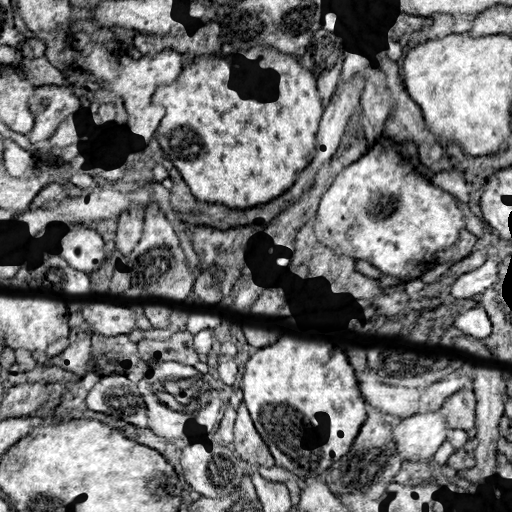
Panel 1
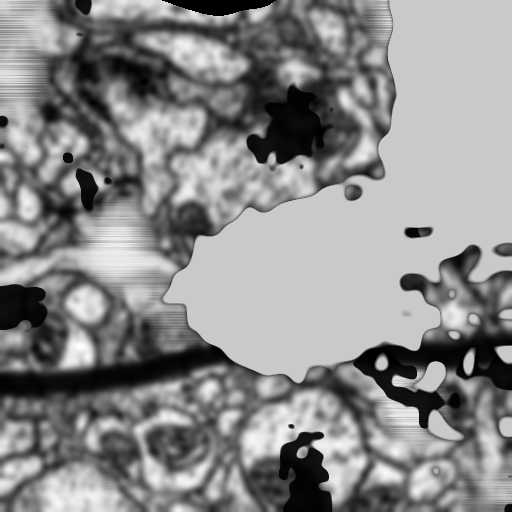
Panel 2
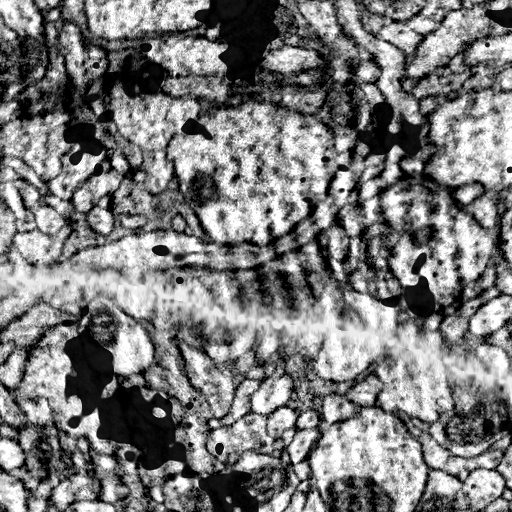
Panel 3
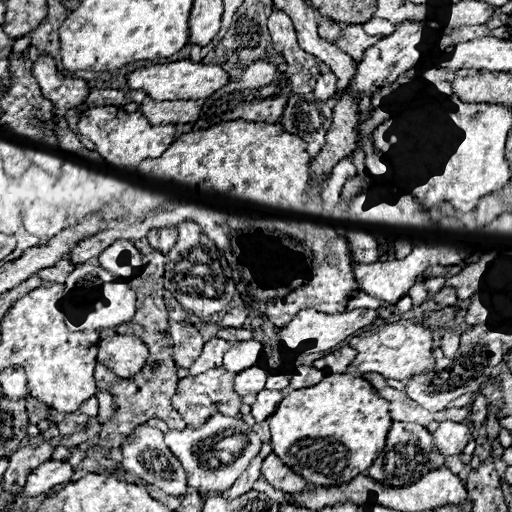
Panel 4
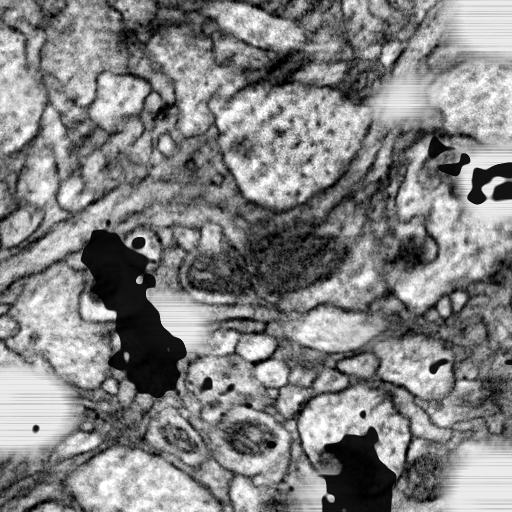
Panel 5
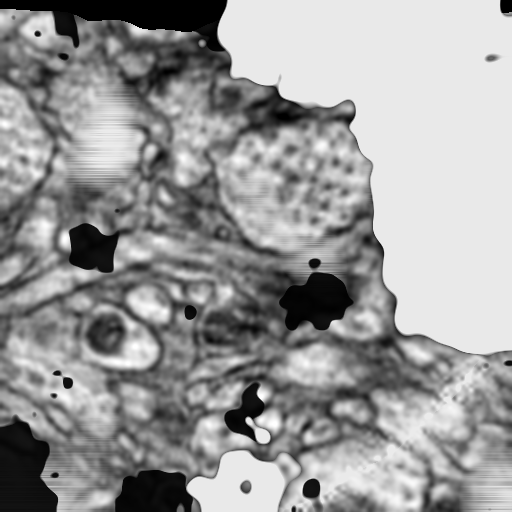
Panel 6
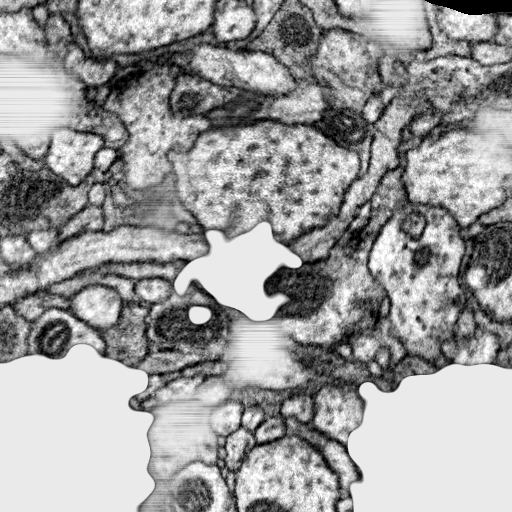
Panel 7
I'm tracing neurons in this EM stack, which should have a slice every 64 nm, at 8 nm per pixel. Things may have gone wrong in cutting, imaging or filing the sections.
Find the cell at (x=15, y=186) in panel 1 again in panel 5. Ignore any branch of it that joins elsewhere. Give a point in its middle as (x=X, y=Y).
(x=74, y=196)

